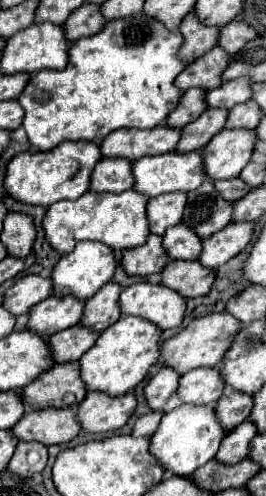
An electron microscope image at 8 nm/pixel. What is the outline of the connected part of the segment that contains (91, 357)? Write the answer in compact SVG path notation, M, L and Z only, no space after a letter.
M121 316L119 322L101 332L93 348L81 356L81 378L87 384L87 390L99 390L109 396L121 396L133 390L147 374L153 364L159 360L161 346L161 328L153 322L137 316Z

